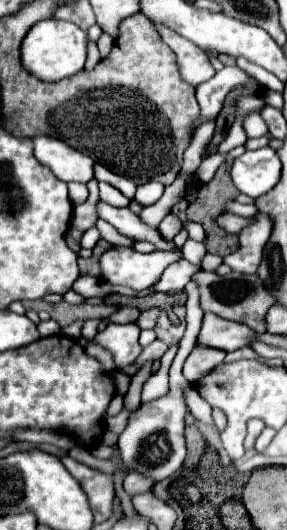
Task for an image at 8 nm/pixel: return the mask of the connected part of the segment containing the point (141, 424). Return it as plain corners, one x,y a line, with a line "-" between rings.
188,283
186,289
188,301
186,301
186,333
180,339
180,349
172,361
169,369
169,391
164,397
158,397
154,401
142,403
138,411
134,411
128,419
126,429
118,437
118,447
122,453
122,461
130,471
136,471
144,477
150,477
154,481
162,481
170,477
174,471
180,469
184,457
186,457
186,445
184,445
184,417
186,417
186,397
184,393
189,388
189,383
183,376
184,359
190,355
196,343
196,335
202,325
202,309
200,309
200,295
196,289
196,283

